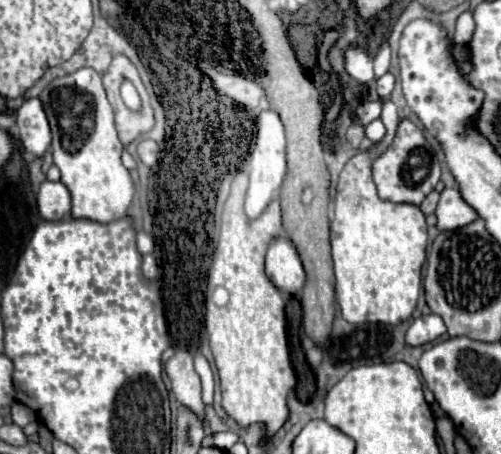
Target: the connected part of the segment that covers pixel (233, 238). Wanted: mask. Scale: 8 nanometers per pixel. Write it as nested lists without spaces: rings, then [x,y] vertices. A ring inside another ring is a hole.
[[[240,171],[232,181],[232,191],[224,205],[218,247],[208,273],[206,331],[218,367],[222,407],[242,427],[264,423],[268,435],[274,435],[288,419],[286,397],[296,387],[286,339],[286,303],[264,273],[268,245],[282,235],[280,201],[274,199],[258,219],[250,219],[244,213],[244,183],[246,175]],[[216,289],[224,289],[228,297],[216,299]]]

